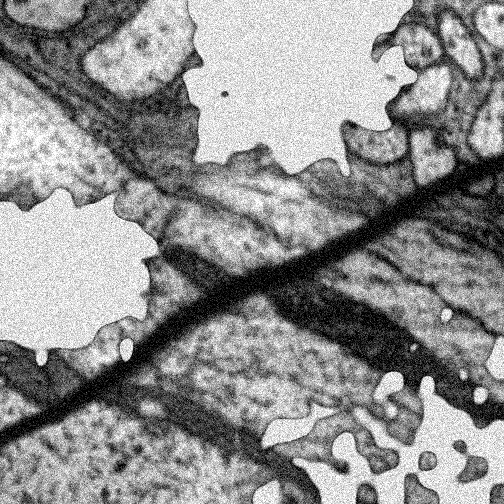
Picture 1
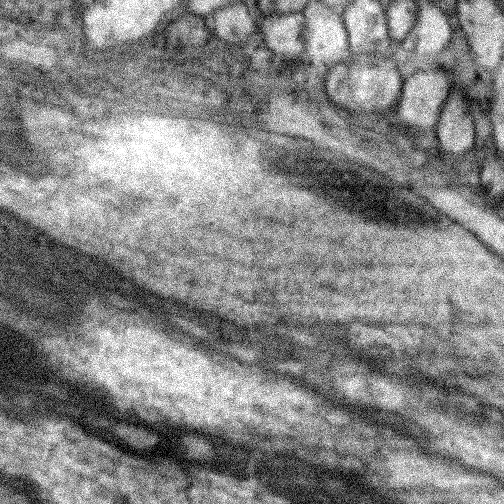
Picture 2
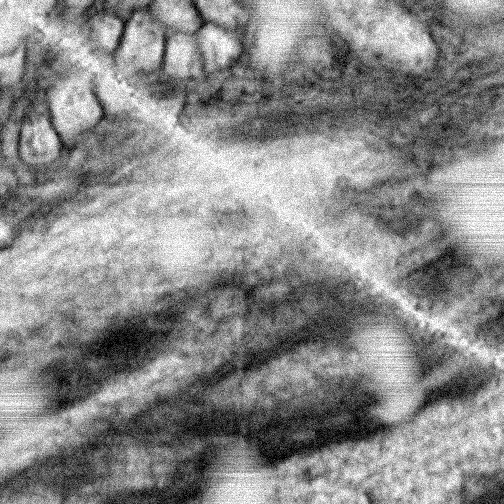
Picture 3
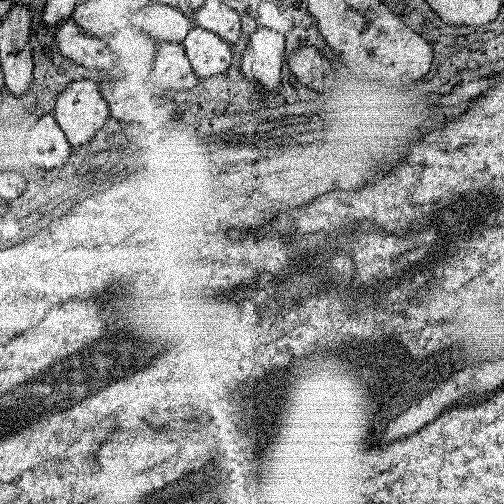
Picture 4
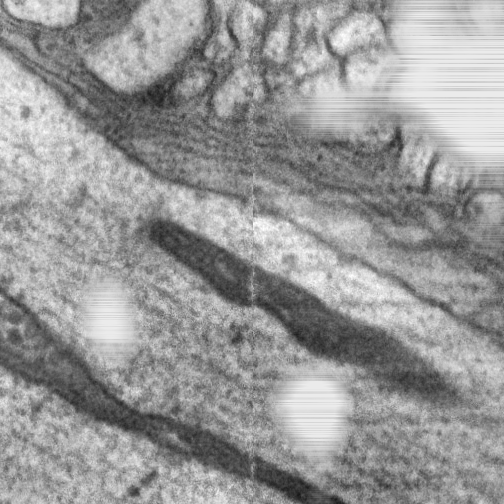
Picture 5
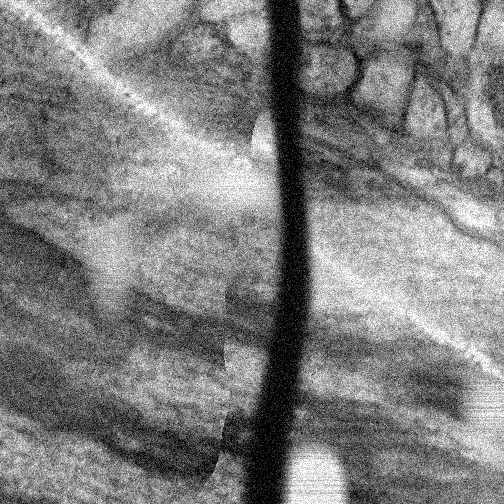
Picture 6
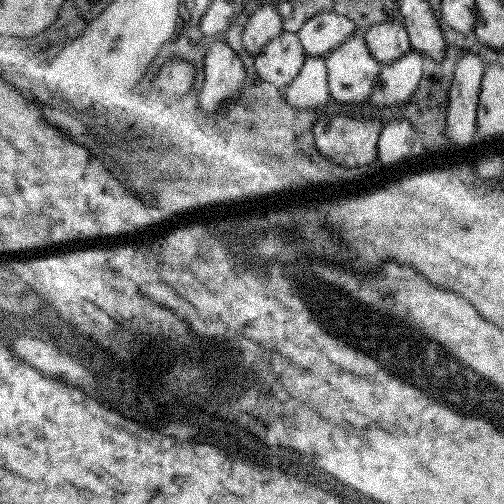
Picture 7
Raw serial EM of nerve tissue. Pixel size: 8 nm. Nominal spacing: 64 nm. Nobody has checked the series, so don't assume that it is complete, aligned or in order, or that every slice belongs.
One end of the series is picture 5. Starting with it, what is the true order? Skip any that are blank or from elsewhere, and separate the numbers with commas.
5, 1, 7, 4, 3, 6, 2

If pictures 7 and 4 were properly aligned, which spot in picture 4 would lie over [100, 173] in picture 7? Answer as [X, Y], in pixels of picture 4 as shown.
[405, 156]

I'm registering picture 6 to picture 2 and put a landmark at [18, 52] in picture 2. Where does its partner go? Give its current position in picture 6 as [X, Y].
[45, 74]

